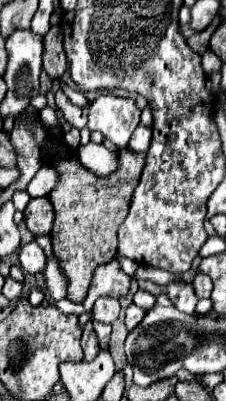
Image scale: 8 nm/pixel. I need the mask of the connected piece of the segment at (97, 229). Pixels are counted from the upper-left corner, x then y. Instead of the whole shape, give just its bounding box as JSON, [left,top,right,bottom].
[30,119,144,303]

